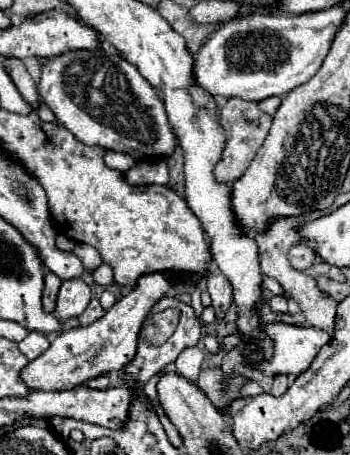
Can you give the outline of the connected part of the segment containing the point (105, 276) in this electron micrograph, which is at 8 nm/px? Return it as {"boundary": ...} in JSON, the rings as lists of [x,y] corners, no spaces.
{"boundary":[[[102,263],[100,267],[96,267],[94,269],[94,281],[98,285],[104,285],[104,287],[108,287],[110,283],[114,283],[114,279],[112,279],[112,267],[108,267],[106,263]]]}

